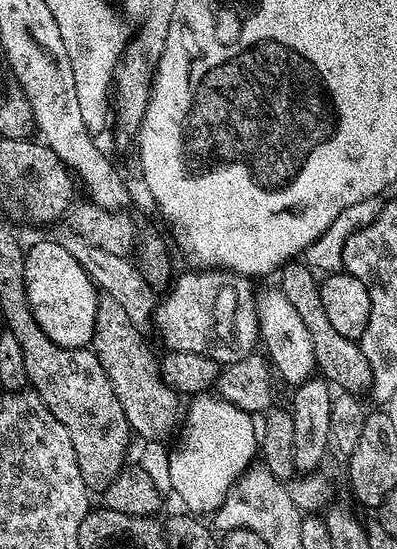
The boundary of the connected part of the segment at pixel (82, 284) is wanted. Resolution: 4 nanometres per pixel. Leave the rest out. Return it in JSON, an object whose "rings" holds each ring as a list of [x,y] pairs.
{"rings":[[[58,240],[37,242],[32,249],[24,252],[23,258],[27,305],[41,331],[45,331],[45,335],[61,347],[88,348],[100,298],[95,282]]]}

